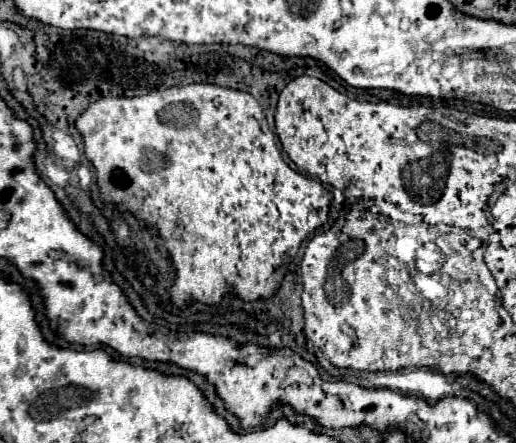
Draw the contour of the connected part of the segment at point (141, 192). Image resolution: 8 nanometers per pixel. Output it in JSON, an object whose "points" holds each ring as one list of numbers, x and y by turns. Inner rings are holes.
{"points":[[189,84,139,98,101,98,77,118,75,126,83,136,85,156,97,168,105,200,159,228,177,272,169,292,173,304,181,308,191,300,219,302,227,290,237,292,243,300,271,296,301,240,327,222,327,188,287,166,261,106,245,92]]}

